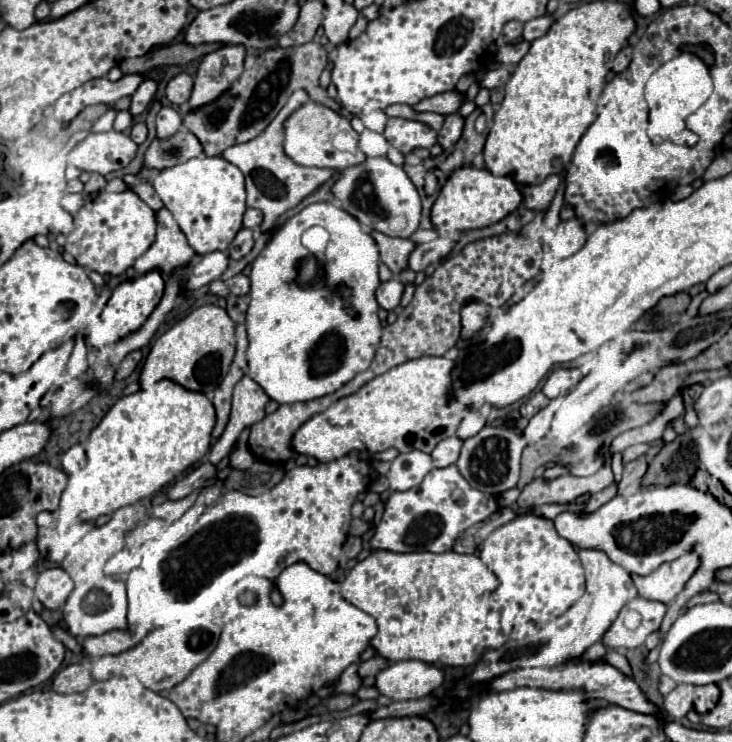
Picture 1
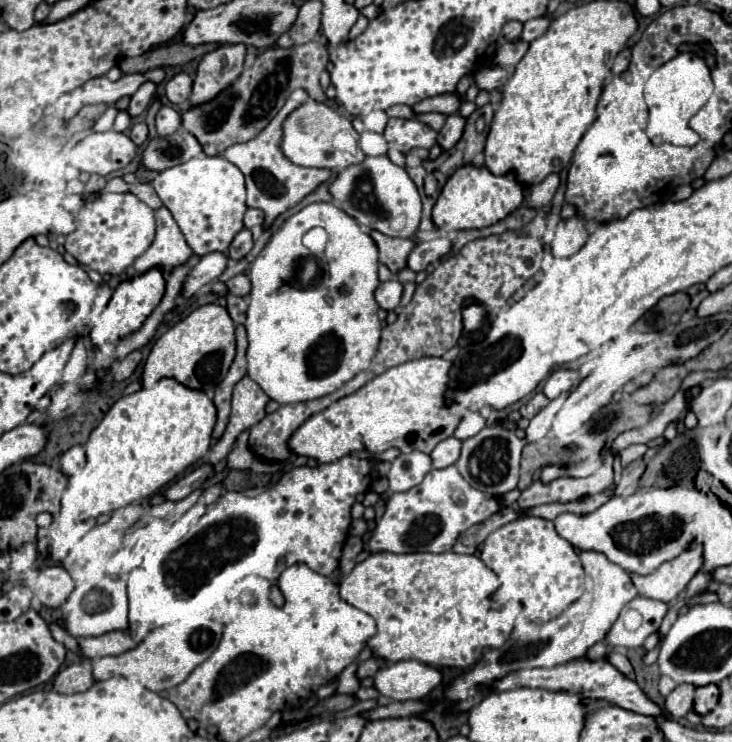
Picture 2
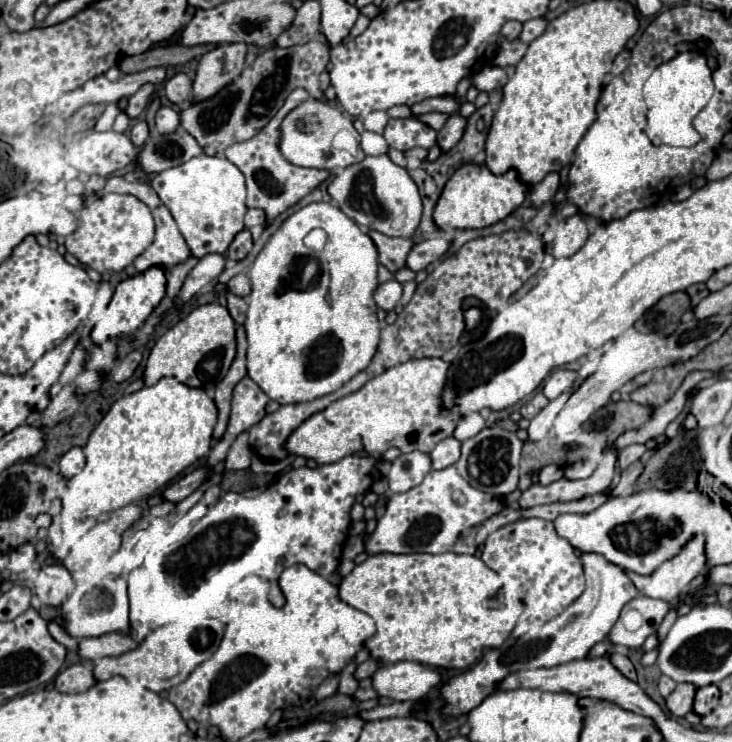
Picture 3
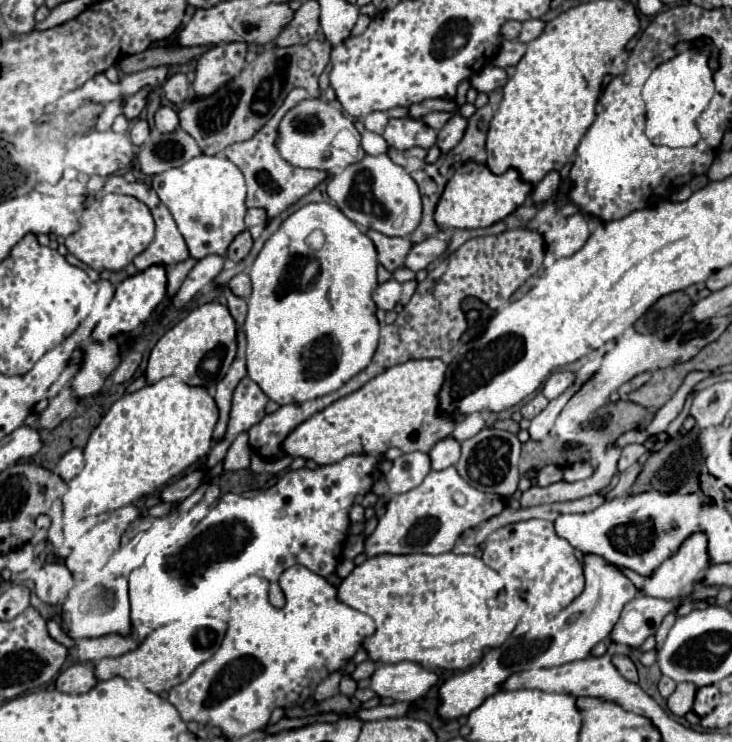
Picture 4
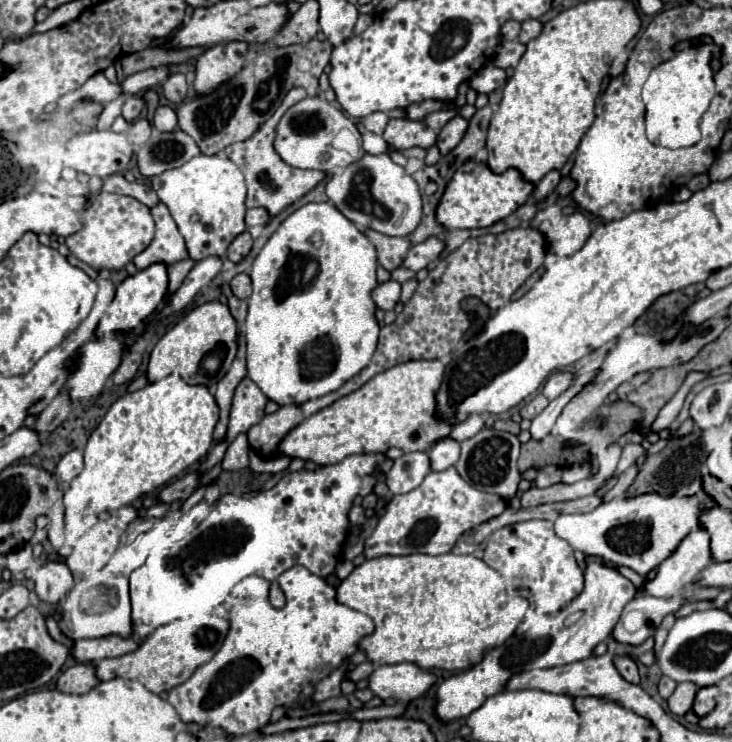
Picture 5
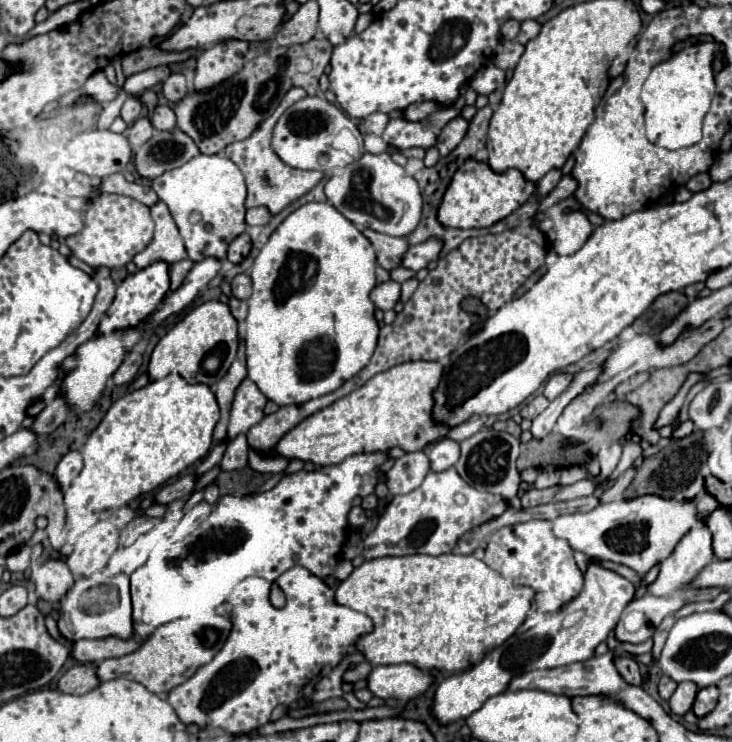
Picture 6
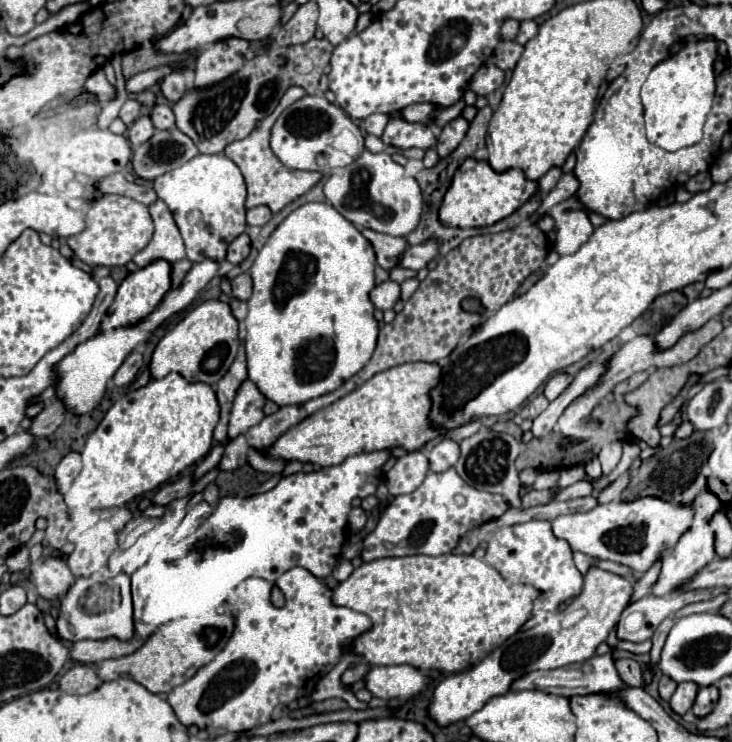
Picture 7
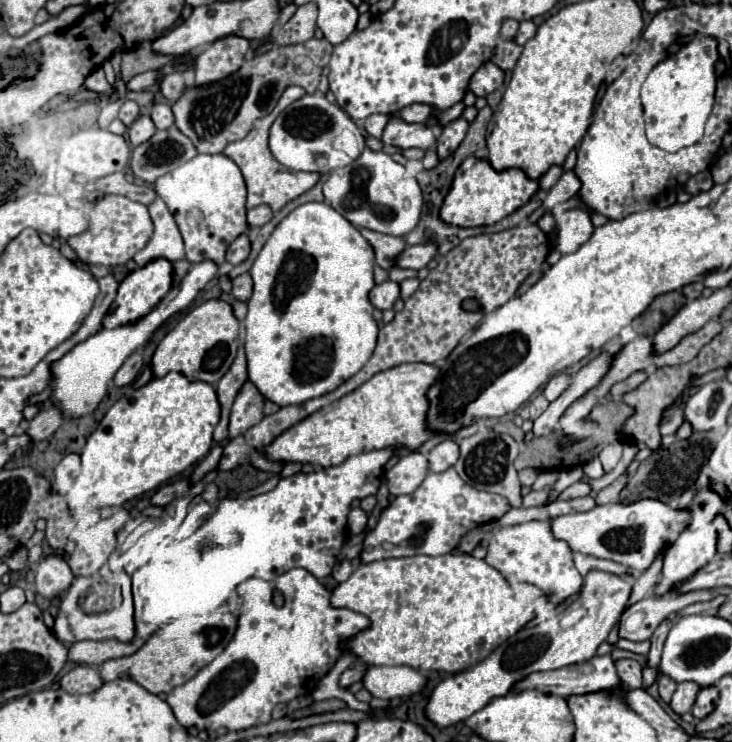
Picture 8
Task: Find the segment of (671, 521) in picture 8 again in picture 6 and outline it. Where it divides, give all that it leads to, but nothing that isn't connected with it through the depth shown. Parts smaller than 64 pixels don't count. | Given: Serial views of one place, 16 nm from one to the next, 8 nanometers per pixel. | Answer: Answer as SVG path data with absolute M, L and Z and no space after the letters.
M640 496L636 500L614 500L584 514L564 514L554 520L554 534L564 538L572 550L598 560L624 564L638 574L652 568L652 554L668 554L680 536L694 524L694 502L664 500L660 496Z

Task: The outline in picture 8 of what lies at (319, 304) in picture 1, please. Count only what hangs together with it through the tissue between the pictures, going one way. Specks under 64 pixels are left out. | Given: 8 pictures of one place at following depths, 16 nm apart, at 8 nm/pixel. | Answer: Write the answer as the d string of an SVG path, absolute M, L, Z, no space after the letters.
M306 202L276 226L250 268L254 294L252 300L248 300L246 320L240 326L240 332L246 334L248 380L266 400L278 406L304 404L310 398L336 390L368 362L378 336L378 324L372 318L374 306L368 300L368 292L374 286L372 270L372 246L362 238L356 226L326 202Z

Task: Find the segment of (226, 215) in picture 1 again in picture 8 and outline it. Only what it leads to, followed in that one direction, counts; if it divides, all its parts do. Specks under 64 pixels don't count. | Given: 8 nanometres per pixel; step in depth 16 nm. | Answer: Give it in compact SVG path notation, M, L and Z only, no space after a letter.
M198 154L176 170L160 176L154 186L180 228L186 260L190 264L210 260L222 266L228 246L248 228L244 208L246 186L236 162L224 154Z

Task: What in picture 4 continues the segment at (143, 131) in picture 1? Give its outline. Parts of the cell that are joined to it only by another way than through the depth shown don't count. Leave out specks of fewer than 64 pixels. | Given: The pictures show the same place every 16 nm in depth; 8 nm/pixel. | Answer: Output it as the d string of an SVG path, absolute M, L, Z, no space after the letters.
M136 120L132 126L130 126L130 142L134 146L140 146L148 140L150 136L150 126L146 120Z

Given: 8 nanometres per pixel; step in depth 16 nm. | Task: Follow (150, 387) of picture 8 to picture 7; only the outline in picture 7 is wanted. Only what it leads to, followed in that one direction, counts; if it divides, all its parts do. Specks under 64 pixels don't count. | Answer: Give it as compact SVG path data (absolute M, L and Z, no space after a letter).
M170 372L160 380L150 380L144 388L138 388L122 396L102 418L98 428L88 436L82 450L82 472L66 492L64 500L72 514L90 512L102 508L124 506L126 502L160 488L170 478L178 476L198 460L202 460L212 448L212 432L220 418L220 406L216 392L208 384L192 384L178 372Z

